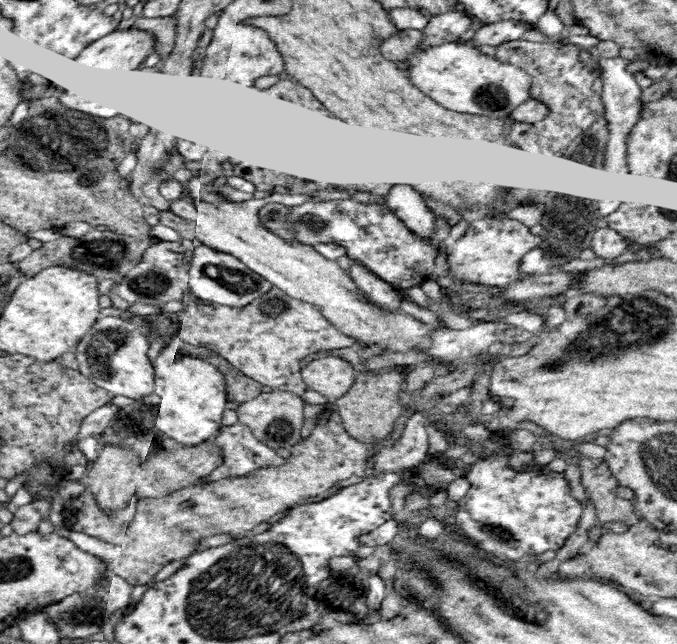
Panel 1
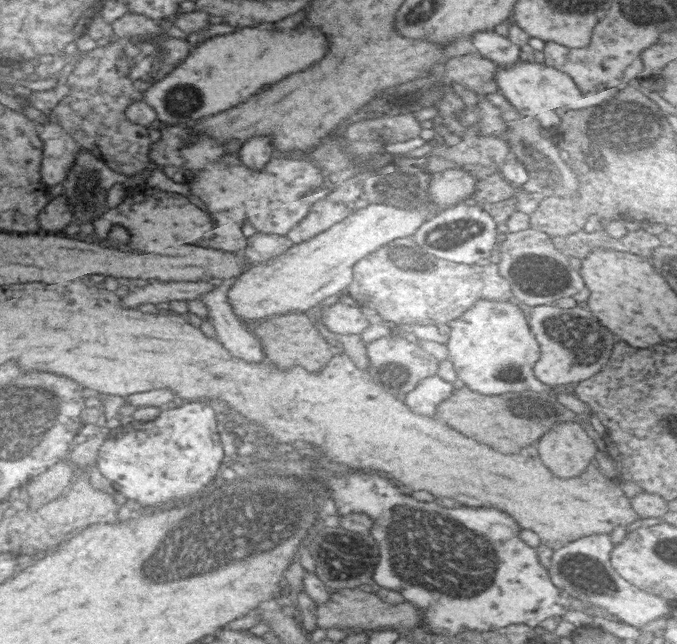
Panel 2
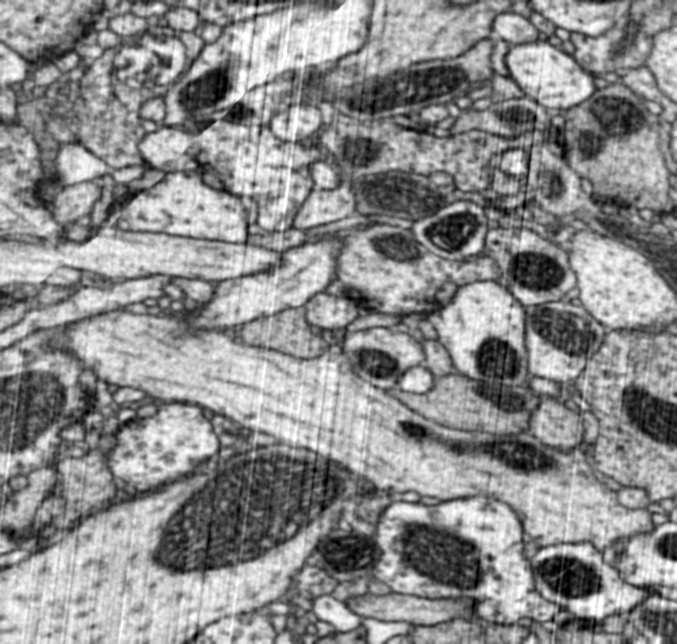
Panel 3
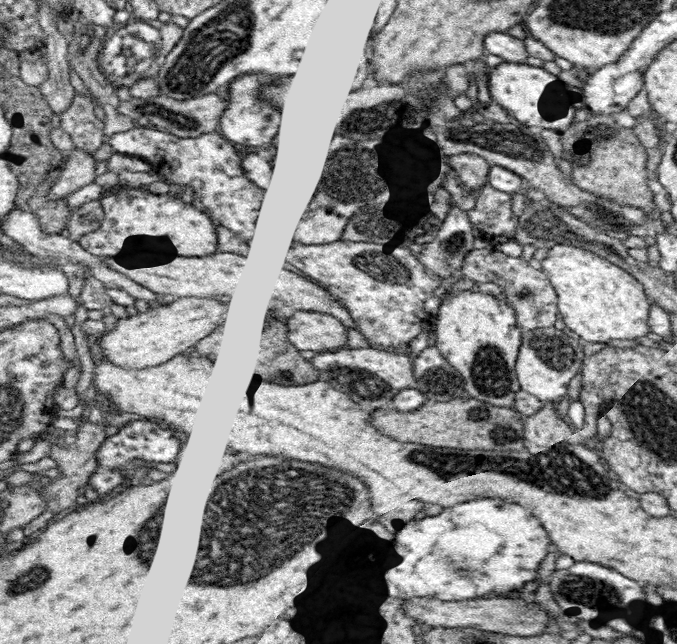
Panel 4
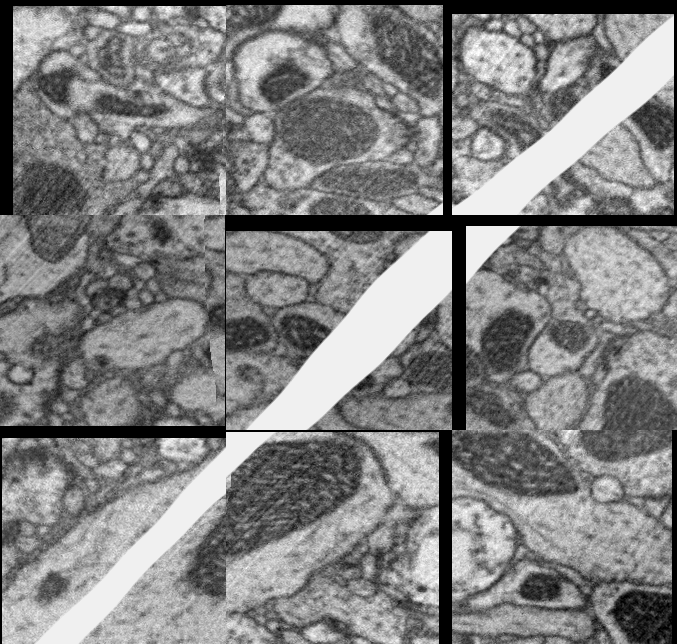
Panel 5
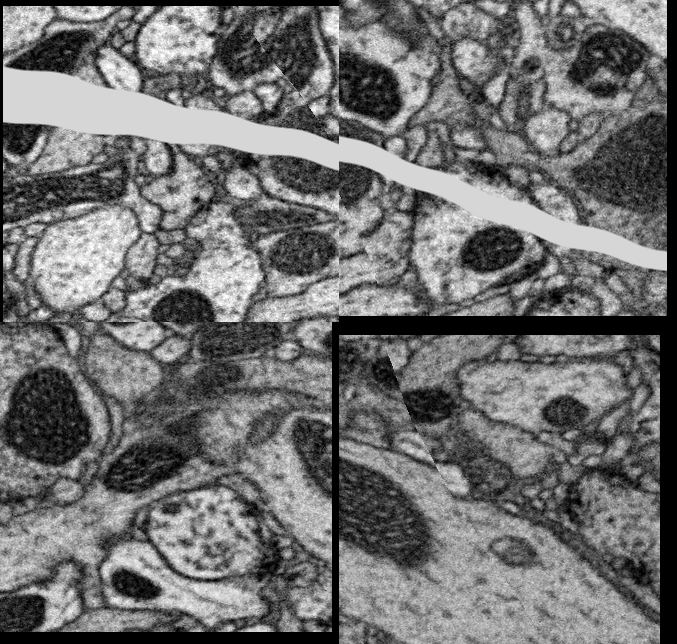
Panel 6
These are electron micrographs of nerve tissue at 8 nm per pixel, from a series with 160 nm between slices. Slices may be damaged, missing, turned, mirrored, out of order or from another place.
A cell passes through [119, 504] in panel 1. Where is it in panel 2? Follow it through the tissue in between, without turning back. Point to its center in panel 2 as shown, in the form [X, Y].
[565, 450]

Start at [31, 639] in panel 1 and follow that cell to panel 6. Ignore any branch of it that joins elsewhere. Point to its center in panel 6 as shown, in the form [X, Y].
[133, 577]

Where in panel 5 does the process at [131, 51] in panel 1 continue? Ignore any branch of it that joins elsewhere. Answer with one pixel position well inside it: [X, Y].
[492, 58]

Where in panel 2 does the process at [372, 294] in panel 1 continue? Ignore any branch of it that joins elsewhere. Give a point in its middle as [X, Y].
[324, 214]

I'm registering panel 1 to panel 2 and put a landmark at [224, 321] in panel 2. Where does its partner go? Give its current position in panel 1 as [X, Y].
[456, 372]

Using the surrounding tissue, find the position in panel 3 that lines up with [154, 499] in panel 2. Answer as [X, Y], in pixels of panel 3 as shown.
[150, 496]

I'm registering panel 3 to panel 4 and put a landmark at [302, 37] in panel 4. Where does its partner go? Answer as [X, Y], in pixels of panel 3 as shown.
[355, 29]

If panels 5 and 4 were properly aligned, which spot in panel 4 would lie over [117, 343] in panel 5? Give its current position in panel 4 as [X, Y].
[108, 350]

